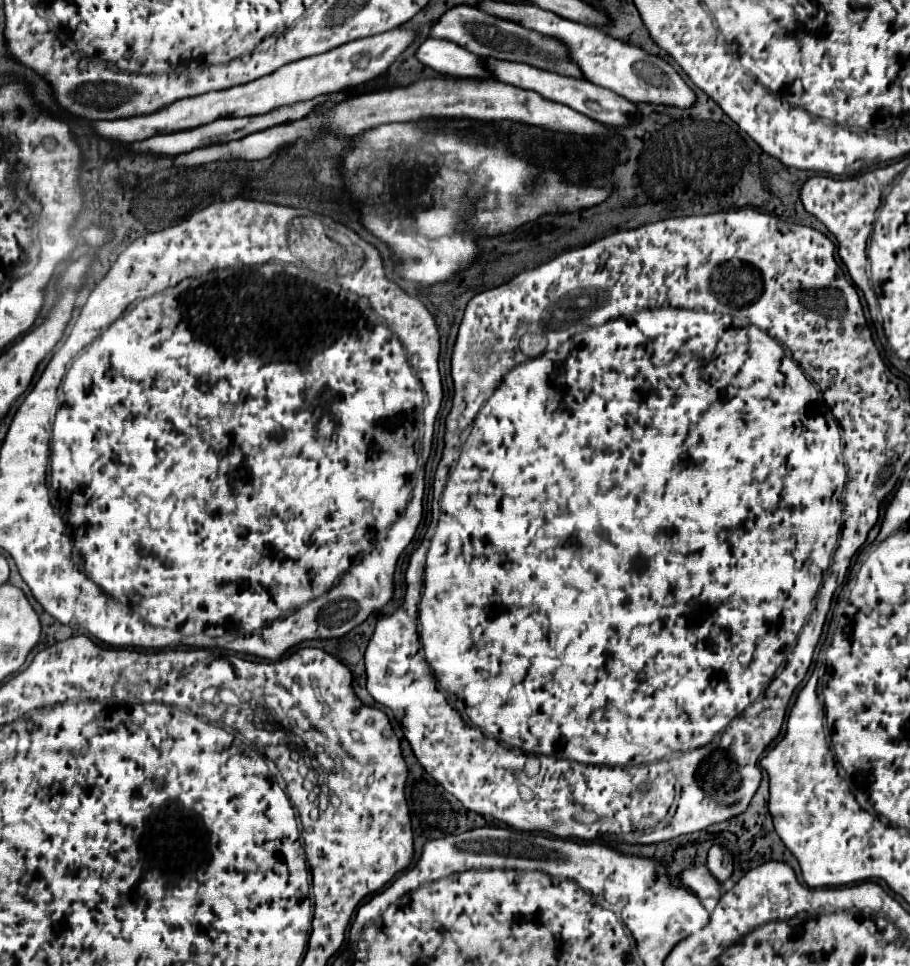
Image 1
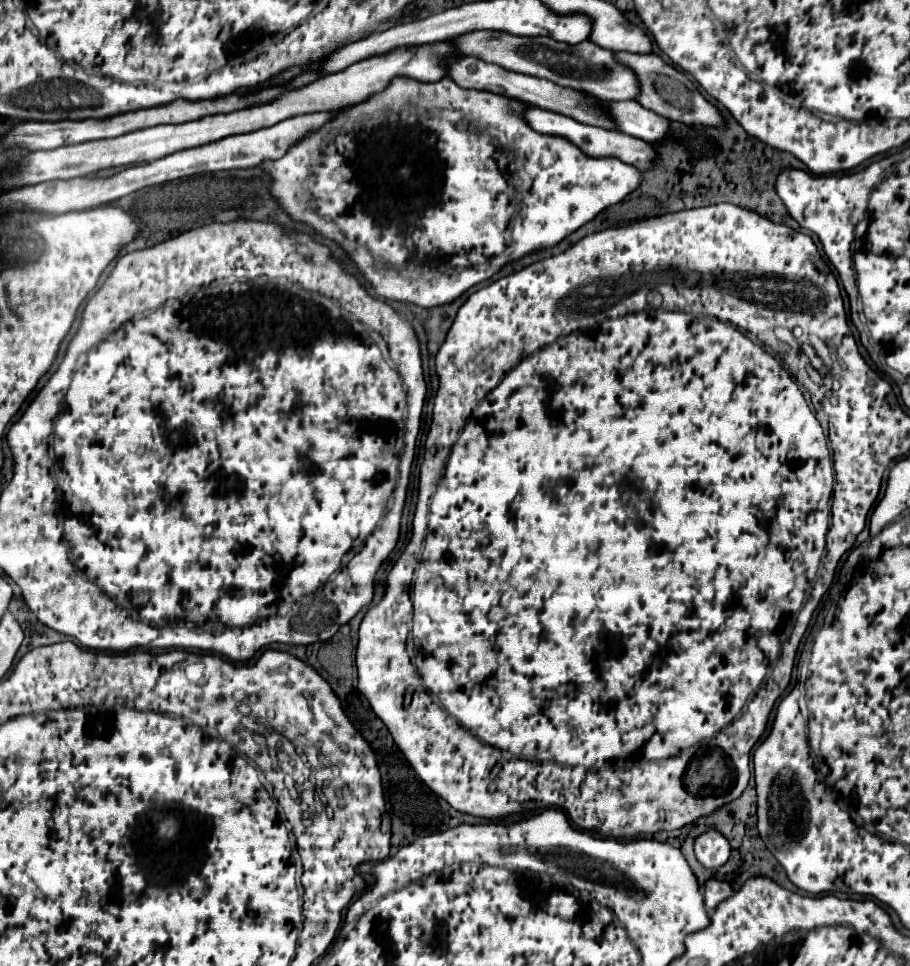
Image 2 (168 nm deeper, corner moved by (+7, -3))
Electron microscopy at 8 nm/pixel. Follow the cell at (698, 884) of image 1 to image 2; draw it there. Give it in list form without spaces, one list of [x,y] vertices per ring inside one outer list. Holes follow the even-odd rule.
[[[710,878],[704,886],[704,898],[706,898],[706,906],[710,910],[716,910],[716,906],[726,900],[728,896],[732,896],[732,886],[728,882],[722,882],[722,880],[716,880],[716,878]]]

